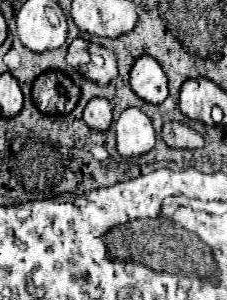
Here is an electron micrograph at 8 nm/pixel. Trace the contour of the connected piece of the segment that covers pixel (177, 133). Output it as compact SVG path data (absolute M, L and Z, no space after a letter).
M168 122L164 124L164 130L162 130L162 140L170 146L170 148L188 148L188 150L194 150L194 148L202 148L204 146L204 138L180 124L180 122Z

